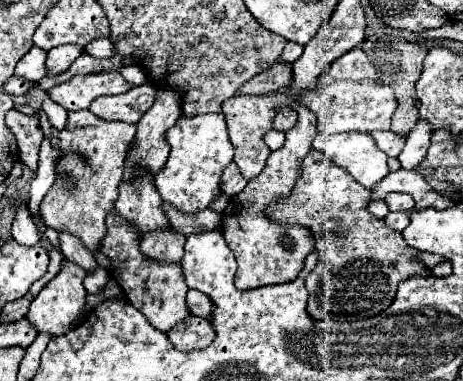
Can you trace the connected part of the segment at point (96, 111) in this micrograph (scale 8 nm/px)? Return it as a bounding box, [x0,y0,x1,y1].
[89,83,155,123]

